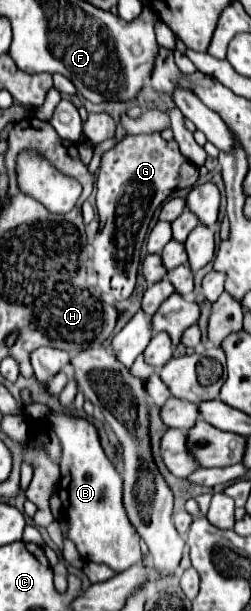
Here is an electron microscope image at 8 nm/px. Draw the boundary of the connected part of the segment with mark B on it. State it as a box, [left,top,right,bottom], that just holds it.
[53,413,141,573]

